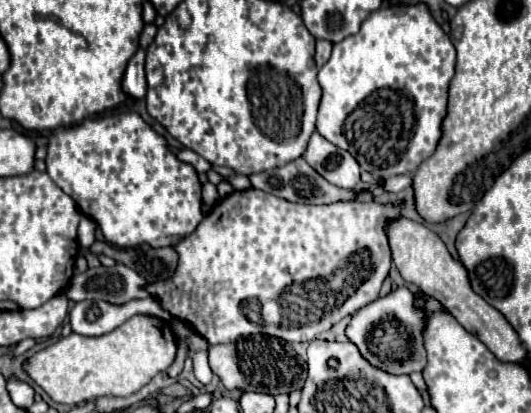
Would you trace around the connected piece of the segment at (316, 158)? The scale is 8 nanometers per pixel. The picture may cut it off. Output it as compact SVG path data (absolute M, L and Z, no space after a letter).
M317 131L311 135L309 147L305 151L305 161L329 183L345 189L353 189L361 181L361 167L349 151L337 149Z

